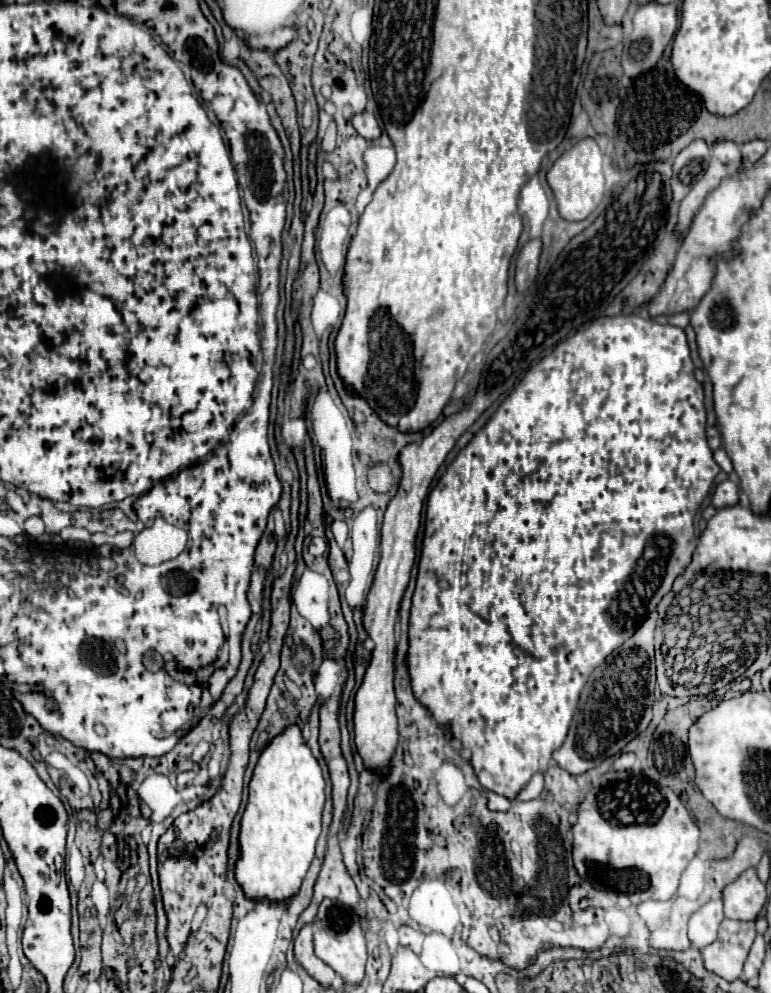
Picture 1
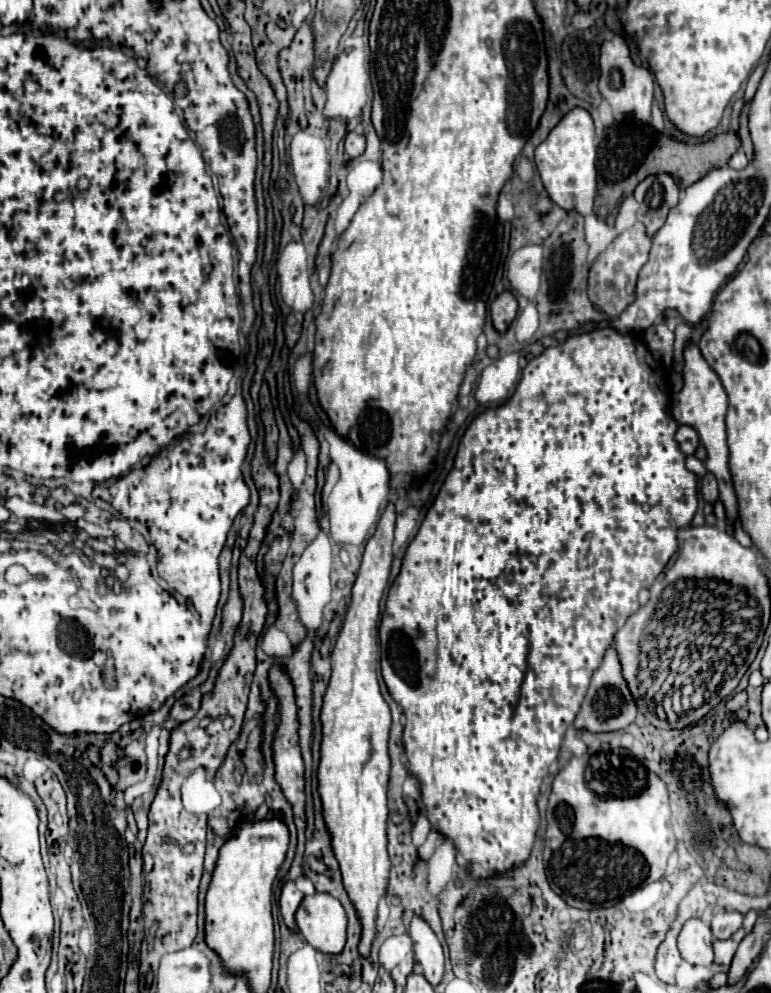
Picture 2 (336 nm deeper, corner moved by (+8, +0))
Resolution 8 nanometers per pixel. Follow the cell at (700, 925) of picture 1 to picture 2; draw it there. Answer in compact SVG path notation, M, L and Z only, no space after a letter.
M699 918L687 920L683 924L679 938L677 938L677 946L679 946L681 956L689 964L697 964L697 966L707 966L713 962L711 942L713 942L713 932Z

